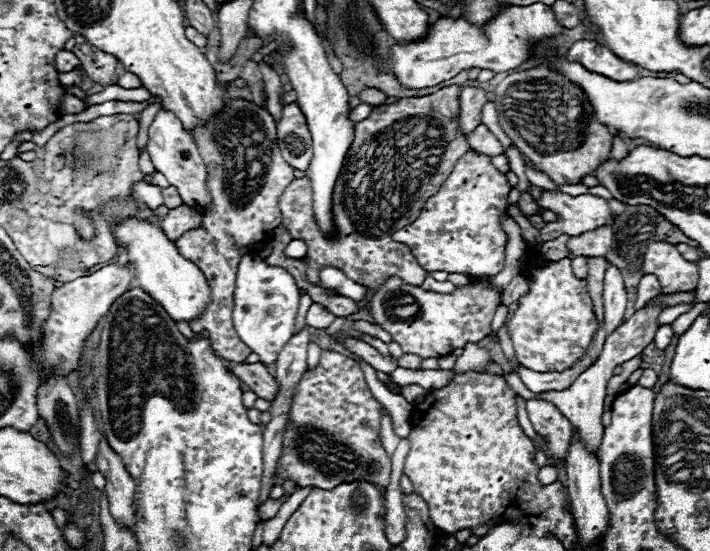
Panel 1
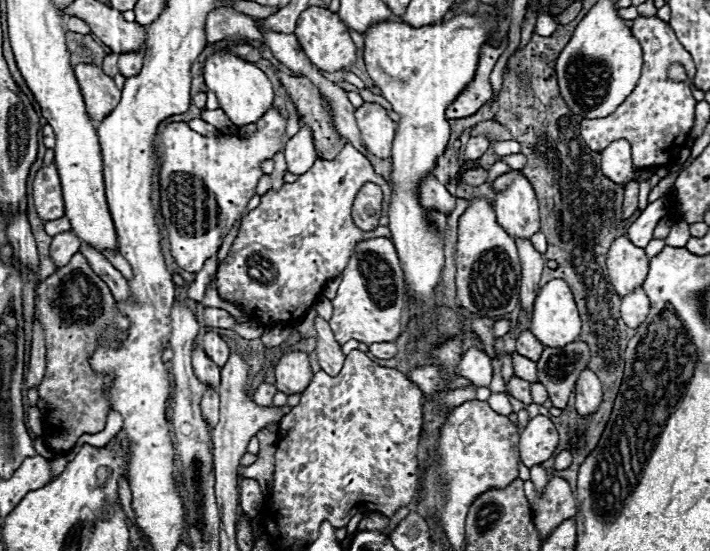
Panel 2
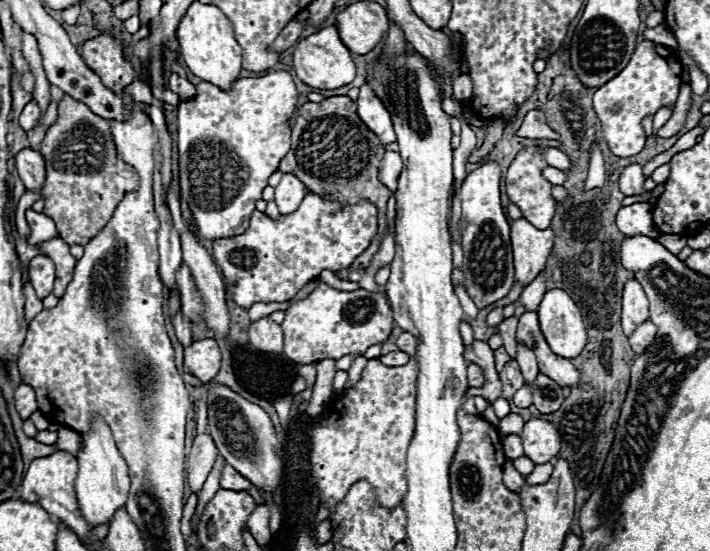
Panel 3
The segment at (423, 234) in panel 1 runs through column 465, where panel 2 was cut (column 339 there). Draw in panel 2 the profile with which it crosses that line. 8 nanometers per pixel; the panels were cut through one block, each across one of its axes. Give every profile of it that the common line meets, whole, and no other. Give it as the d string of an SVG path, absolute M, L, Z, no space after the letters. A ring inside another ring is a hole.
M346 144L336 160L320 160L318 158L306 174L298 176L296 182L284 184L282 190L278 190L278 192L268 190L262 196L262 202L242 218L238 236L234 238L228 256L218 266L218 272L216 272L216 288L218 288L220 298L236 304L246 316L250 316L250 320L256 320L264 326L278 324L278 322L288 322L288 324L300 322L302 316L306 314L306 310L320 296L326 282L330 282L330 278L336 278L338 274L342 274L346 270L346 264L348 264L350 256L354 254L358 240L370 240L370 238L378 238L378 236L390 238L390 228L388 228L390 194L392 194L392 190L390 190L388 182L372 170L372 164L368 162L368 158L362 156L352 144ZM366 182L374 182L384 190L380 224L372 232L362 232L360 228L356 228L352 222L352 216L350 216L354 196Z

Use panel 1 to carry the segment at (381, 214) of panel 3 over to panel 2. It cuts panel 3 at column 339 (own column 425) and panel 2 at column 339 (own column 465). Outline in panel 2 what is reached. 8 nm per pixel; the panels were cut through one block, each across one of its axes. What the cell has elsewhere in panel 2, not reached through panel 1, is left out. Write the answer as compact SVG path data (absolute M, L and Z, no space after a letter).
M278 70L276 74L280 76L288 96L294 100L298 108L300 124L310 128L316 154L324 160L334 160L338 152L344 148L346 140L338 136L338 132L334 130L332 116L330 116L330 104L326 102L326 98L320 94L316 84L312 84L308 78L282 74Z

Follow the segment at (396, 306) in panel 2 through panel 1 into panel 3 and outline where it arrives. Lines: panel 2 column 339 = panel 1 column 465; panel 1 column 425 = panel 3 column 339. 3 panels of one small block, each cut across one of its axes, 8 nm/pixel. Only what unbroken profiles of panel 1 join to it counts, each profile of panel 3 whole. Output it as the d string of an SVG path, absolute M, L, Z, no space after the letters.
M314 280L314 282L316 286L306 298L296 300L286 308L286 318L280 324L284 330L284 356L286 358L290 358L296 364L312 364L326 358L342 358L354 352L364 354L370 346L384 342L388 338L388 334L394 328L394 320L392 320L392 310L384 292L376 292L376 294L366 292L366 290L344 292L344 290L336 290L324 284L322 280Z

